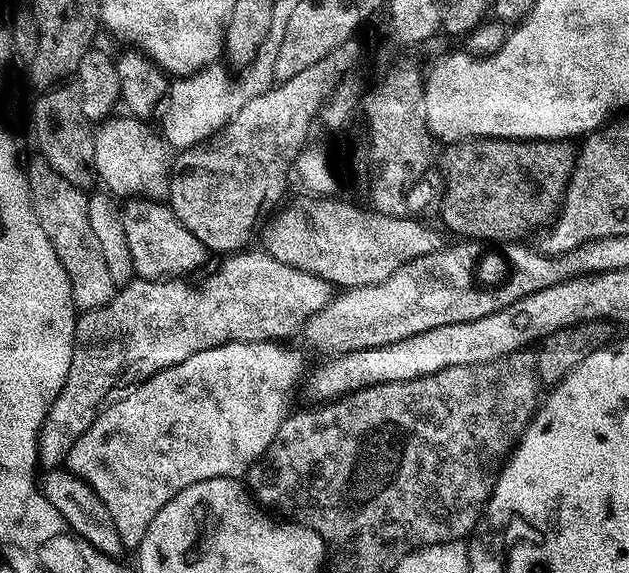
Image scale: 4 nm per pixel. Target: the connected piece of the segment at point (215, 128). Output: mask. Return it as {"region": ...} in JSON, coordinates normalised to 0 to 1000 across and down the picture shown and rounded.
{"region":[[[350,113],[326,117],[310,131],[283,134],[269,147],[267,171],[261,180],[264,202],[258,208],[256,234],[277,260],[308,257],[340,241],[388,178],[388,166],[366,159],[366,145]]]}

